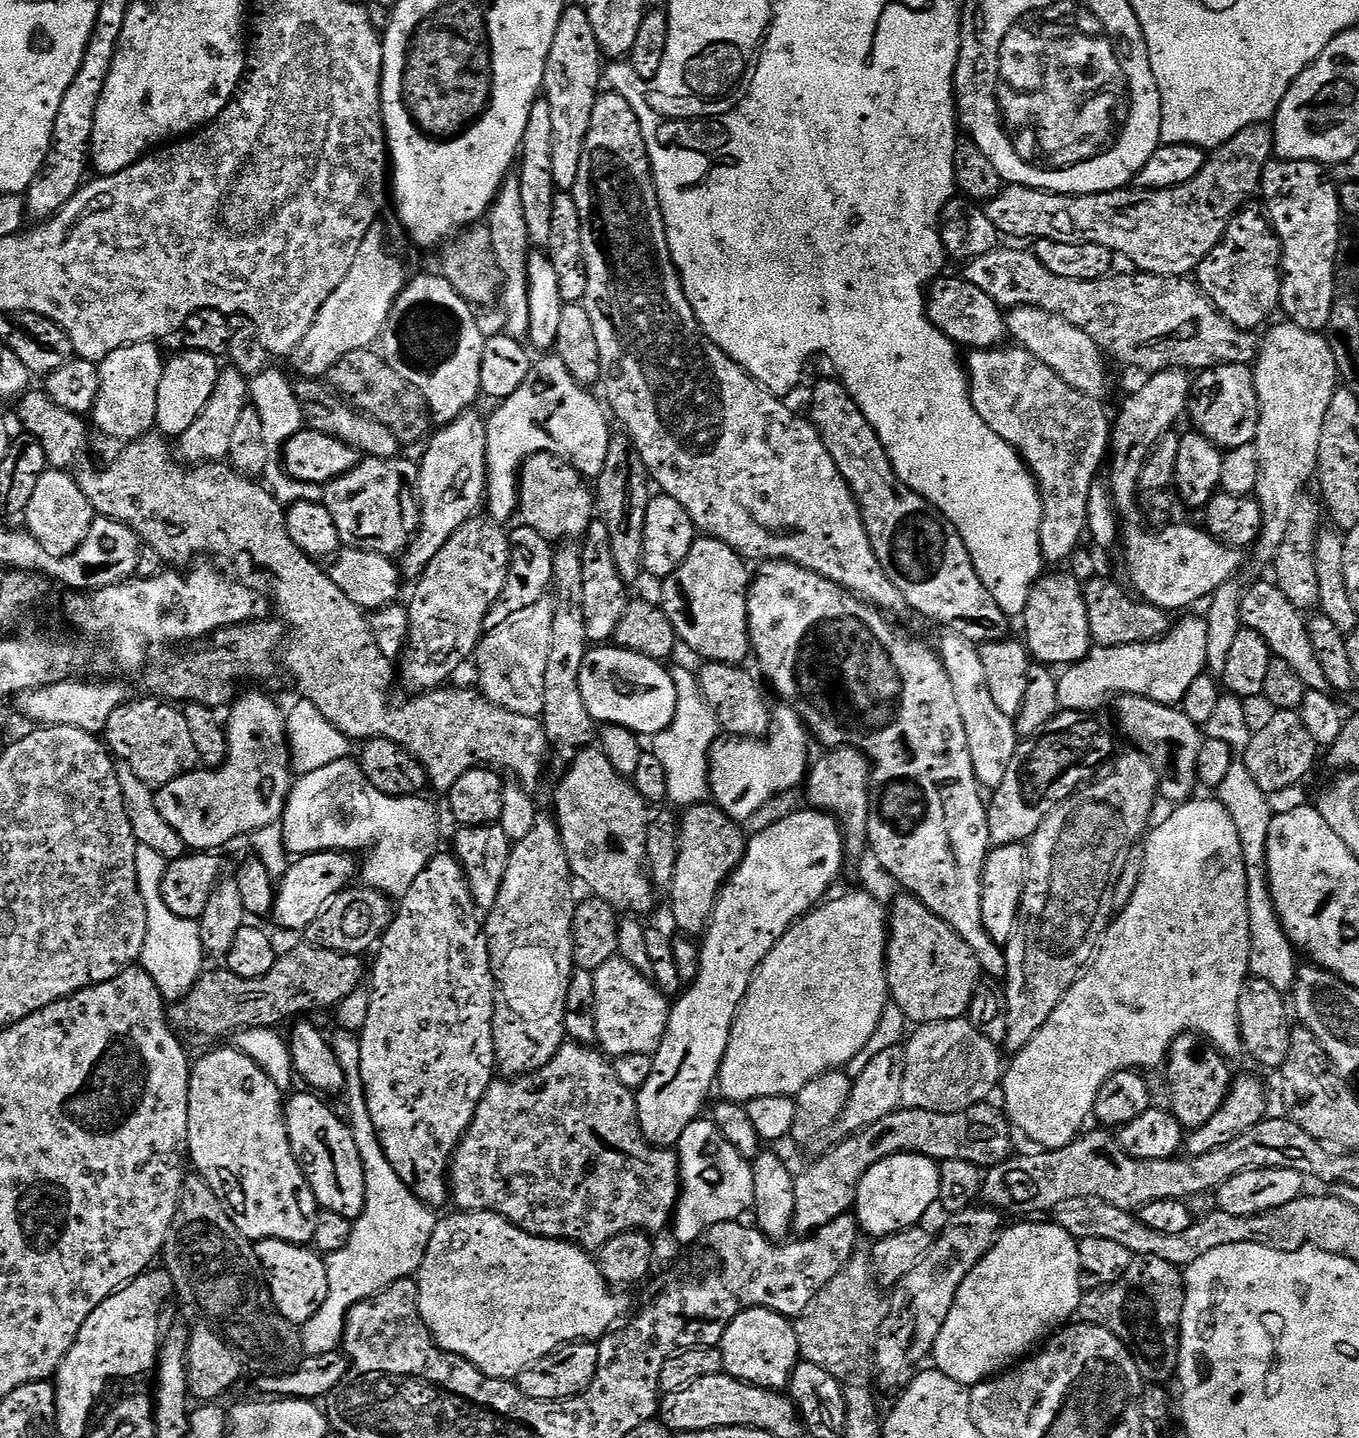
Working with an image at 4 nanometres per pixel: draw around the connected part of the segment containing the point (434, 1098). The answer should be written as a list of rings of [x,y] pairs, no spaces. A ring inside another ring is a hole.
[[[439,852],[427,864],[425,870],[414,878],[405,896],[399,897],[398,907],[395,909],[392,925],[382,933],[378,940],[380,953],[376,961],[370,964],[370,1014],[366,1014],[368,1025],[358,1033],[359,1039],[368,1040],[364,1052],[360,1056],[360,1080],[364,1083],[364,1100],[366,1111],[376,1127],[382,1150],[386,1158],[390,1158],[390,1166],[394,1166],[394,1174],[402,1178],[402,1182],[415,1196],[433,1210],[439,1210],[444,1203],[450,1200],[450,1169],[452,1158],[456,1155],[456,1147],[460,1139],[466,1134],[472,1119],[476,1116],[478,1106],[492,1085],[494,1073],[497,1071],[496,1043],[494,1042],[494,1018],[496,1017],[496,983],[490,966],[490,950],[488,949],[488,936],[484,932],[481,913],[473,901],[472,891],[469,890],[468,879],[464,868],[455,855],[450,852]]]

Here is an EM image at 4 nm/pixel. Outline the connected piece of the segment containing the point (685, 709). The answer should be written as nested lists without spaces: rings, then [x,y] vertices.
[[[688,672],[681,676],[679,674],[675,677],[675,682],[677,710],[674,712],[673,722],[668,728],[651,737],[650,748],[656,753],[658,762],[662,762],[668,775],[667,799],[680,804],[679,806],[703,804],[710,796],[708,757],[712,754],[712,746],[718,739],[721,727],[712,713],[712,707],[701,696],[693,673],[692,676]]]

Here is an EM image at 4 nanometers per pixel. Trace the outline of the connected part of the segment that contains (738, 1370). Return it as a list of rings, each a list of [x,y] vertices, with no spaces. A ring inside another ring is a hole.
[[[748,1308],[738,1314],[738,1318],[730,1322],[718,1347],[724,1356],[724,1372],[727,1375],[760,1388],[787,1389],[792,1372],[801,1359],[795,1323],[769,1308]]]

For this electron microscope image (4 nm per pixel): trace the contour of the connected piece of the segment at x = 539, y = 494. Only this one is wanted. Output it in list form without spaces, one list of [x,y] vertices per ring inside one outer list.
[[[536,452],[527,457],[518,476],[518,516],[527,527],[538,530],[553,542],[583,537],[598,512],[593,489],[580,477],[563,455],[554,452]]]

